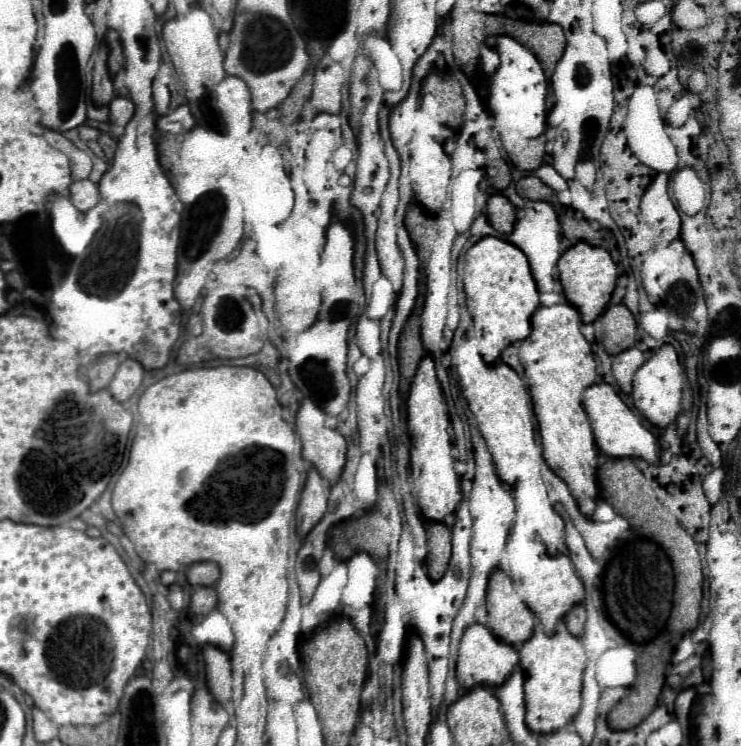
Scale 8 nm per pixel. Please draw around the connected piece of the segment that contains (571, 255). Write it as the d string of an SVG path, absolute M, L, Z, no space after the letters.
M578 242L564 252L564 256L558 262L558 270L560 270L560 284L564 288L568 302L580 310L584 324L594 322L602 314L602 310L608 306L612 290L616 286L616 264L612 256L604 248Z

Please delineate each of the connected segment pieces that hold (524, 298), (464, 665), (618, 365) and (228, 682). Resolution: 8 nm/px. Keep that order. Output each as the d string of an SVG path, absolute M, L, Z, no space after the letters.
M486 236L478 240L466 252L464 292L468 310L474 320L474 328L488 342L480 344L480 352L486 362L496 362L508 344L522 340L530 334L530 318L540 306L538 288L524 252L514 244L498 236Z
M472 624L466 628L460 648L458 648L458 658L456 658L456 678L462 688L474 688L478 684L484 686L500 686L516 668L518 664L518 652L510 644L502 644L484 624Z
M628 348L624 352L620 352L618 356L614 356L614 364L612 364L612 374L620 386L622 392L630 392L632 386L632 376L634 372L646 362L646 356L638 350L638 348Z
M216 646L202 648L202 662L206 672L206 688L218 704L228 706L232 700L232 664L230 656Z

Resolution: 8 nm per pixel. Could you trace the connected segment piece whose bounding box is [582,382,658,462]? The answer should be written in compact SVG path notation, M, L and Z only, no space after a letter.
M592 384L582 394L582 404L588 414L588 420L592 424L594 442L600 452L612 456L612 458L624 458L624 456L638 456L646 462L658 462L658 442L654 434L642 426L640 418L634 416L634 412L622 402L622 398L616 394L616 390L606 384Z

